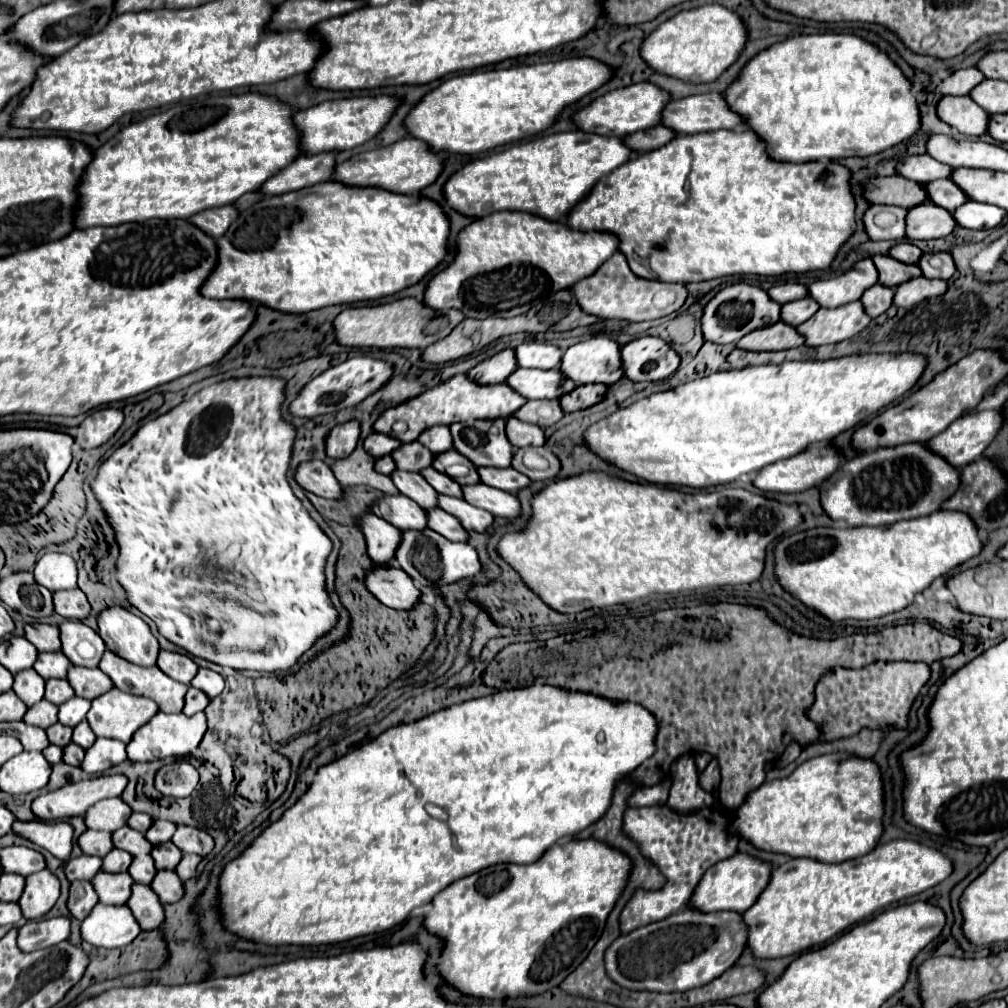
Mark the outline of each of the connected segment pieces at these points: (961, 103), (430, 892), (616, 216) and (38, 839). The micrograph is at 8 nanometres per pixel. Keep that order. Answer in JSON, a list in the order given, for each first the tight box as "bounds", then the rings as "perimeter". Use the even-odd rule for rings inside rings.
[{"bounds":[937,96,989,136],"perimeter":[[[943,96],[937,104],[937,114],[949,126],[965,136],[987,134],[989,114],[971,100],[971,96]]]},{"bounds":[221,686,659,944],"perimeter":[[[527,686],[505,692],[495,692],[489,696],[473,698],[439,712],[433,712],[421,720],[393,726],[385,730],[371,742],[351,750],[343,758],[321,766],[313,778],[309,790],[291,806],[281,820],[271,824],[263,834],[233,862],[229,862],[221,874],[221,908],[223,922],[227,930],[237,936],[245,936],[265,944],[329,944],[339,940],[349,940],[361,934],[373,934],[387,930],[395,924],[401,924],[413,908],[429,904],[451,882],[475,874],[487,866],[513,862],[513,864],[531,864],[547,848],[551,848],[563,836],[575,836],[593,822],[601,820],[611,806],[615,788],[635,770],[643,760],[653,754],[655,736],[659,724],[647,708],[631,702],[607,700],[603,696],[587,692],[571,692],[555,686]],[[425,804],[435,804],[447,812],[447,820],[433,818],[425,812]]]},{"bounds":[567,130,855,282],"perimeter":[[[715,130],[715,132],[699,132],[699,134],[683,134],[673,138],[663,148],[637,154],[627,164],[599,180],[599,184],[591,190],[591,194],[571,210],[567,224],[577,230],[603,230],[613,232],[621,240],[619,250],[627,256],[629,268],[647,280],[661,280],[661,282],[701,282],[721,276],[733,274],[761,274],[761,276],[779,276],[787,272],[811,272],[811,270],[825,270],[833,264],[835,256],[839,254],[841,246],[855,234],[855,196],[851,192],[851,170],[835,160],[819,160],[819,162],[779,162],[773,160],[767,152],[767,142],[757,136],[753,130]]]},{"bounds":[13,822,73,858],"perimeter":[[[15,822],[13,832],[49,850],[55,858],[67,858],[73,850],[73,826],[69,822]]]}]

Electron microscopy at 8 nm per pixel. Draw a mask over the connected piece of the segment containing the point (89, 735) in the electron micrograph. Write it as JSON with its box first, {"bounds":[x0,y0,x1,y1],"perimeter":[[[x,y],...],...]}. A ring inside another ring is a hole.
{"bounds":[73,720,97,748],"perimeter":[[[85,720],[73,728],[73,742],[75,744],[79,744],[83,748],[91,748],[91,744],[95,740],[97,740],[97,736],[95,736],[95,732],[91,730],[91,726]]]}

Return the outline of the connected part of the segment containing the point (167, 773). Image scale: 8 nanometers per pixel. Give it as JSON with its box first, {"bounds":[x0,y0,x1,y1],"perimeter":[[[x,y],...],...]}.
{"bounds":[155,760,199,798],"perimeter":[[[185,760],[165,764],[155,776],[157,790],[173,798],[189,796],[197,788],[197,784],[199,784],[199,772]]]}

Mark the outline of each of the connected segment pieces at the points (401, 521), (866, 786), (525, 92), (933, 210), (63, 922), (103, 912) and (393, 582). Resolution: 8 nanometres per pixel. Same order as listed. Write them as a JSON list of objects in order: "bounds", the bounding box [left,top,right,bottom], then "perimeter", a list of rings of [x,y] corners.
[{"bounds":[373,494,427,530],"perimeter":[[[403,494],[383,496],[373,504],[373,514],[403,530],[427,528],[427,512]]]},{"bounds":[733,752,885,862],"perimeter":[[[833,752],[811,758],[791,776],[765,782],[753,790],[745,804],[733,812],[733,830],[767,852],[845,862],[875,850],[883,836],[883,816],[885,790],[877,762],[847,752]]]},{"bounds":[405,56,613,152],"perimeter":[[[587,56],[509,70],[477,70],[453,76],[431,90],[409,112],[405,126],[413,136],[431,144],[435,152],[487,152],[547,130],[569,104],[595,92],[613,76],[611,66]]]},{"bounds":[907,202,957,240],"perimeter":[[[925,202],[911,208],[907,214],[907,238],[909,240],[937,240],[947,238],[957,228],[951,212],[937,204]]]},{"bounds":[19,916,71,952],"perimeter":[[[65,916],[49,920],[33,920],[19,928],[19,948],[23,952],[35,952],[47,946],[55,946],[61,940],[67,940],[71,934],[71,920]]]},{"bounds":[81,904,141,948],"perimeter":[[[97,904],[81,922],[81,936],[93,946],[119,948],[131,944],[141,928],[127,906]]]},{"bounds":[365,564,421,610],"perimeter":[[[397,564],[371,570],[365,584],[369,592],[389,608],[411,610],[421,602],[421,590],[413,584],[411,578],[407,578],[407,572],[403,572]]]}]

